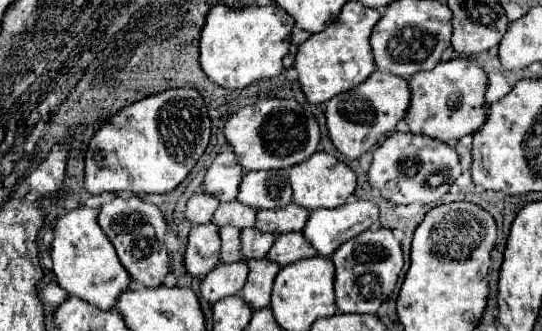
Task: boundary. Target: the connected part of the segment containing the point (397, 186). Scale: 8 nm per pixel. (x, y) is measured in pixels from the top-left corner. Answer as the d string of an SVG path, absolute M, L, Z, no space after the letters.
M393 132L387 136L385 142L373 150L373 162L367 172L371 188L379 190L381 196L393 204L437 202L445 192L449 192L459 174L459 156L451 146L413 132Z

